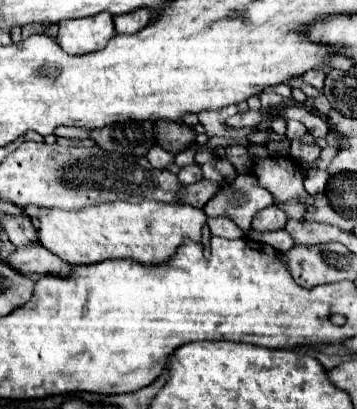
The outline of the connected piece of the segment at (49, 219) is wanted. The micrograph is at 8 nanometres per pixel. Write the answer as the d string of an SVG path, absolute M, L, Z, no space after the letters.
M144 200L140 204L130 202L112 202L112 204L96 204L84 210L42 210L42 208L26 208L26 212L40 220L40 244L60 256L68 264L90 266L104 260L136 260L144 266L158 266L168 262L178 246L184 240L202 242L202 228L206 224L204 210L198 210L190 204L160 204Z

